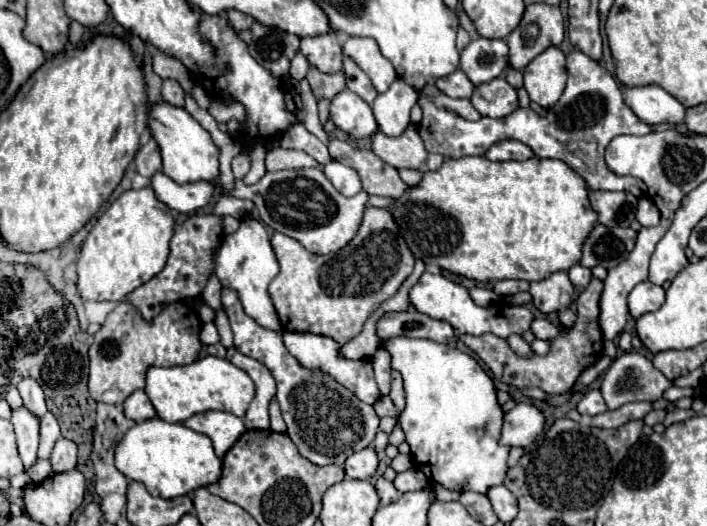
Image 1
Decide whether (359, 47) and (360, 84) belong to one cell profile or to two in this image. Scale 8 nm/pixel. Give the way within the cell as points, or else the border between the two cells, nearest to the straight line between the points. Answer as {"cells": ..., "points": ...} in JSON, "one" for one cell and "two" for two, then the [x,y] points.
{"cells":"two","points":[[343,56],[350,56],[366,72],[371,78],[372,86],[379,93]]}

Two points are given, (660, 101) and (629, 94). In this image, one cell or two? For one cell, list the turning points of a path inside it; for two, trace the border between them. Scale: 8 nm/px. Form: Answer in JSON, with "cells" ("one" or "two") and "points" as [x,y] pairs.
{"cells":"one","points":[[654,94]]}

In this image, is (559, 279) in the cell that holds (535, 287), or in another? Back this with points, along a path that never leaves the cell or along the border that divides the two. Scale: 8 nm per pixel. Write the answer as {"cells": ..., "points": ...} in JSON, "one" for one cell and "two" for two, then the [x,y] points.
{"cells":"one","points":[[547,285]]}

